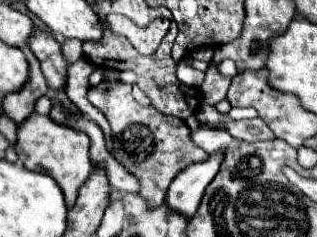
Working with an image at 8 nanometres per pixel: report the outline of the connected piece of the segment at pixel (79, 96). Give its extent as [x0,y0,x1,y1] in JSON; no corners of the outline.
[66,57,113,153]

